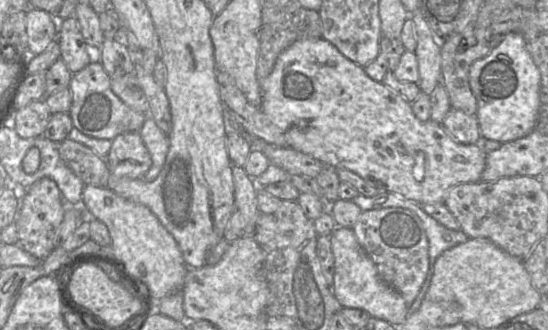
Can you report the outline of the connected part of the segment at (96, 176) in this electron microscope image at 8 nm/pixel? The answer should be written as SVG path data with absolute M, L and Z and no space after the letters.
M68 138L60 143L59 152L67 166L85 185L108 187L110 170L105 158L99 157L89 147Z

